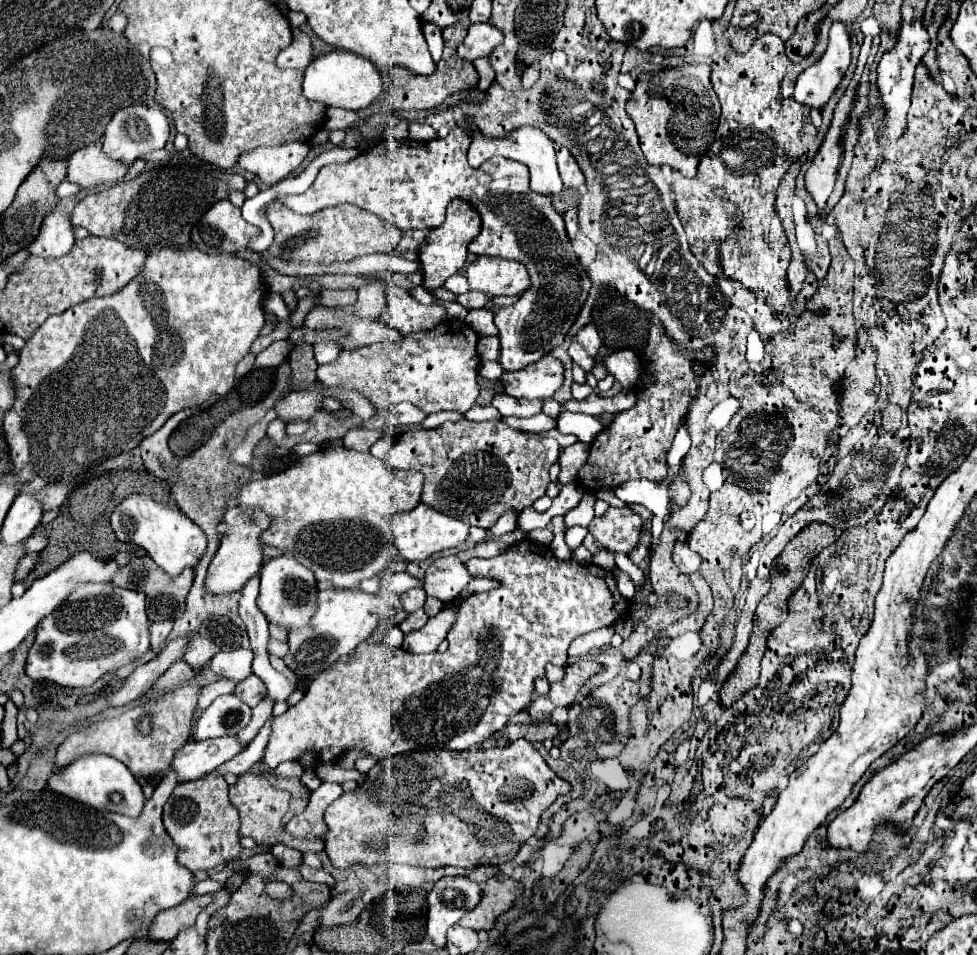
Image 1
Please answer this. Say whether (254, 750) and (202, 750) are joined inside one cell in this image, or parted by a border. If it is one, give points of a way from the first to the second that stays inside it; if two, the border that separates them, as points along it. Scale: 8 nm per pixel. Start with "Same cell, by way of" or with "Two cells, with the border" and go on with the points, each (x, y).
Two cells, with the border (208, 776), (219, 765), (230, 761), (235, 755), (243, 751), (246, 744)

